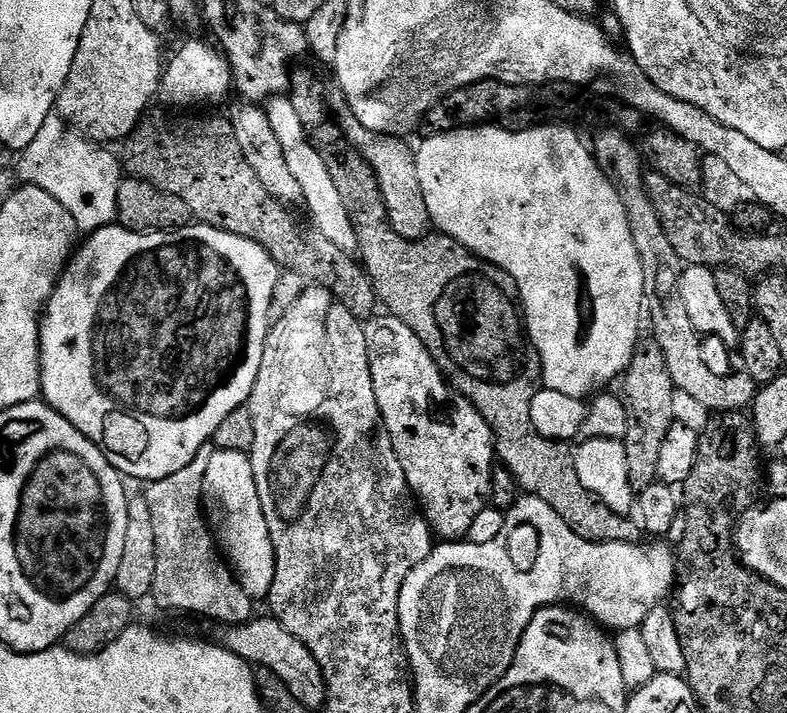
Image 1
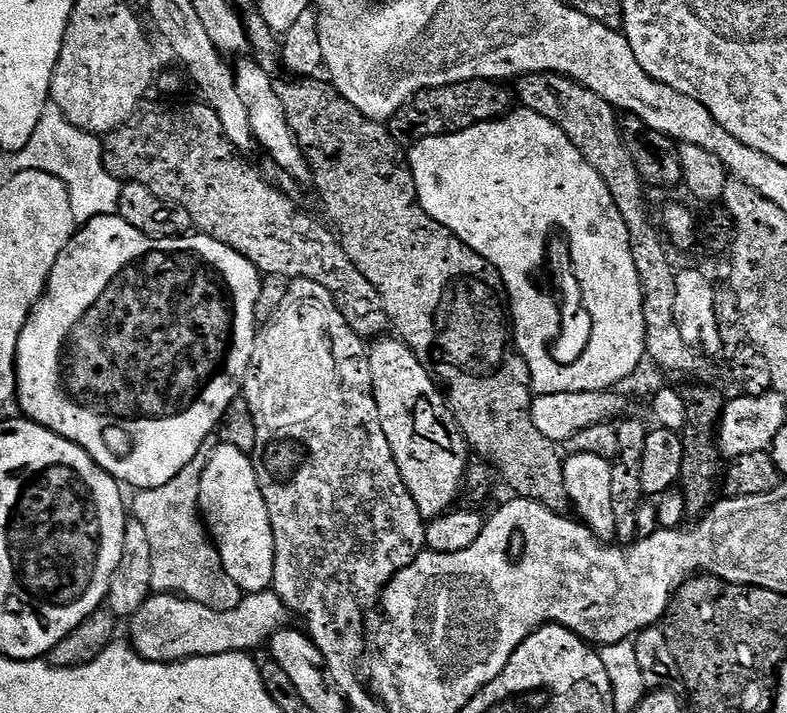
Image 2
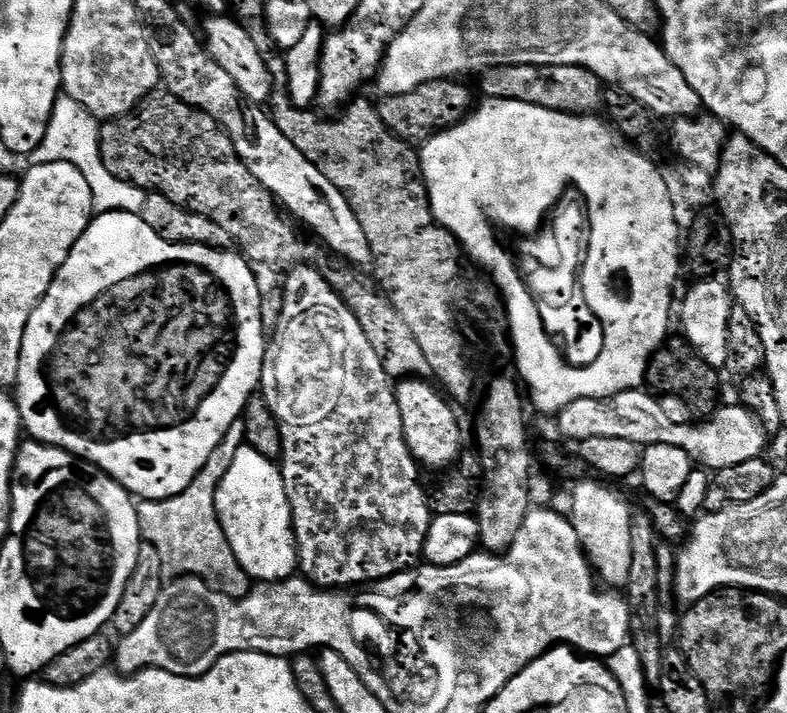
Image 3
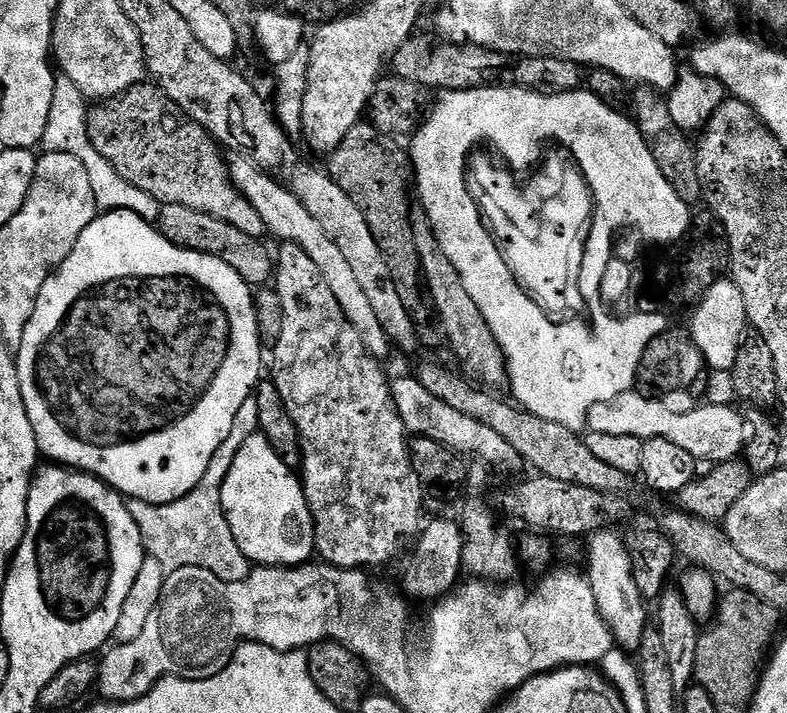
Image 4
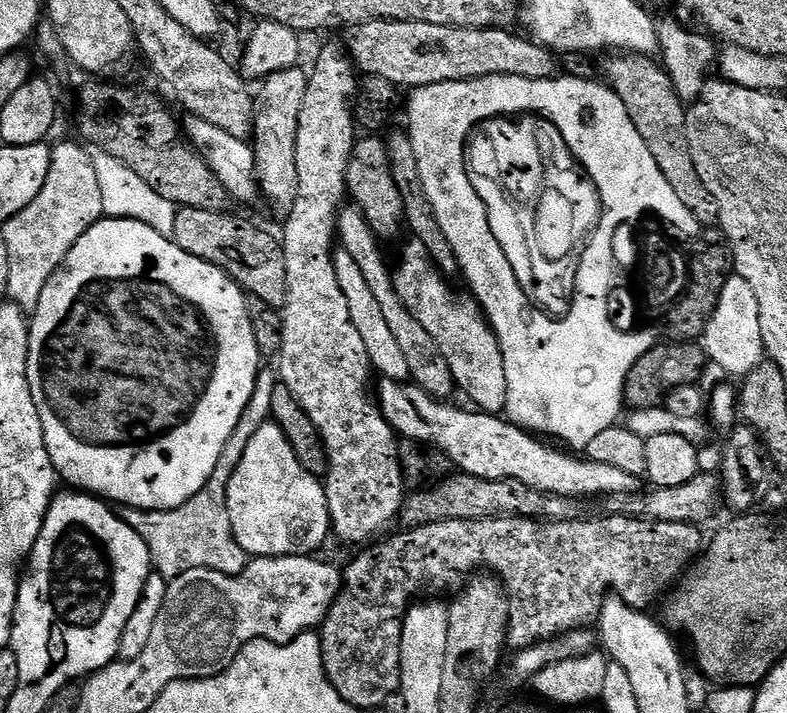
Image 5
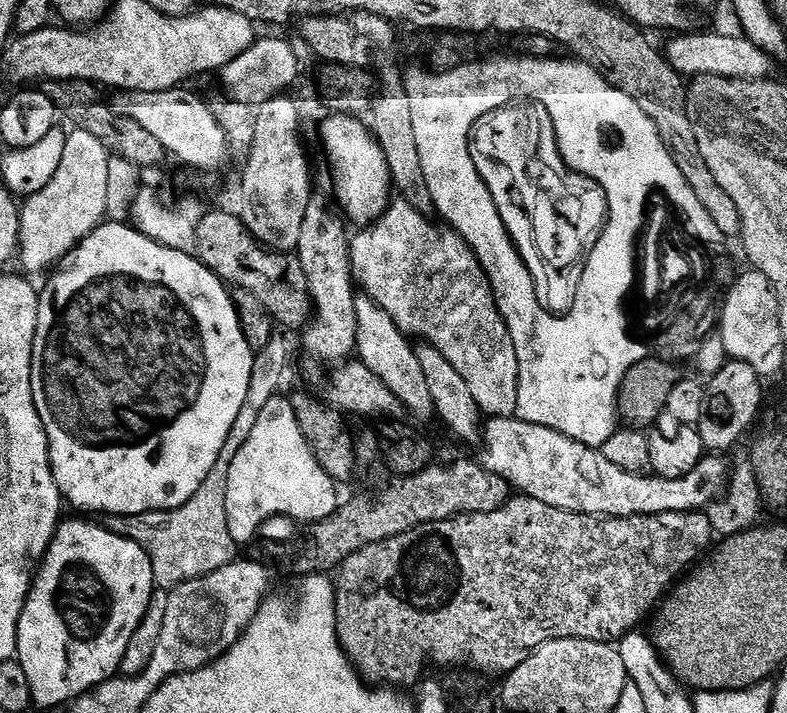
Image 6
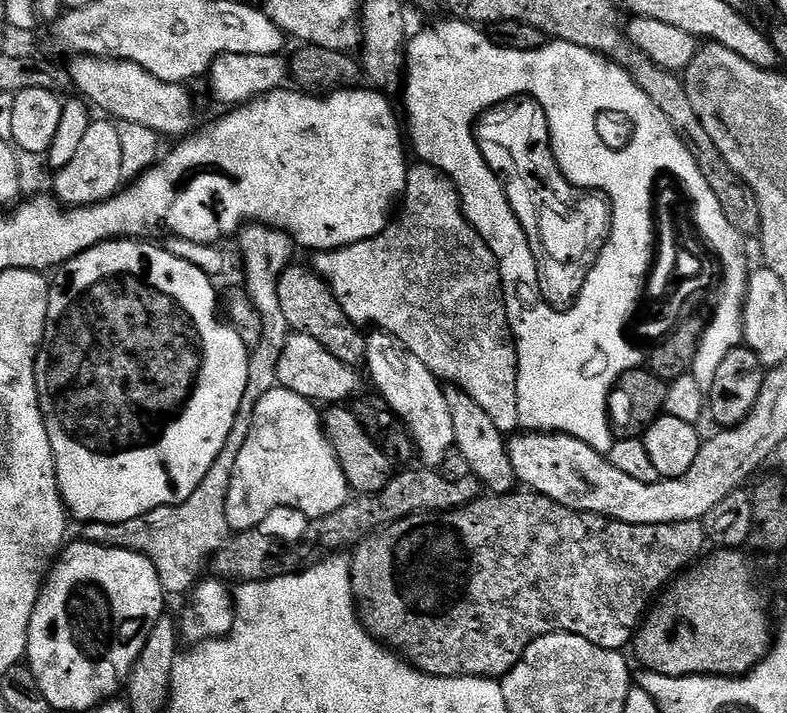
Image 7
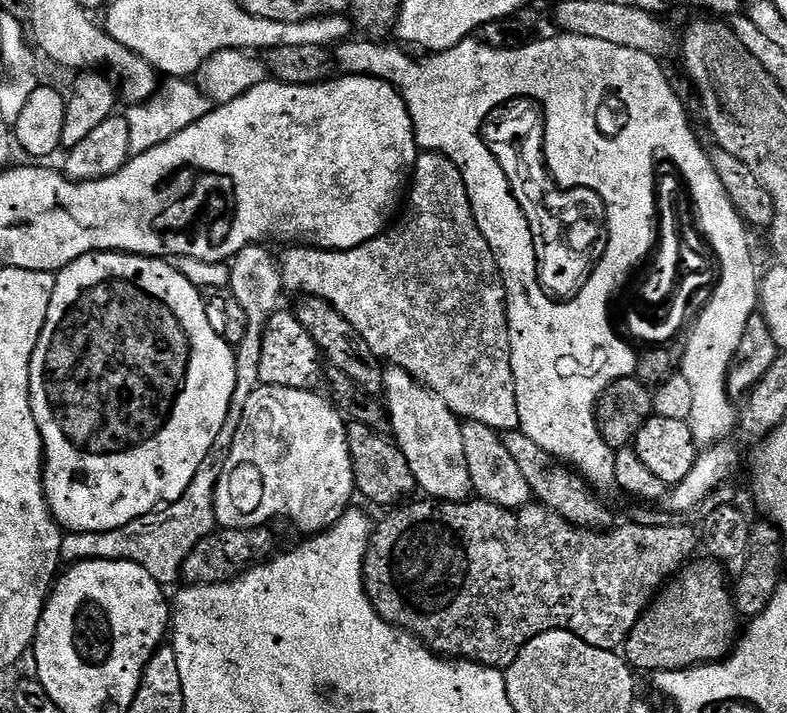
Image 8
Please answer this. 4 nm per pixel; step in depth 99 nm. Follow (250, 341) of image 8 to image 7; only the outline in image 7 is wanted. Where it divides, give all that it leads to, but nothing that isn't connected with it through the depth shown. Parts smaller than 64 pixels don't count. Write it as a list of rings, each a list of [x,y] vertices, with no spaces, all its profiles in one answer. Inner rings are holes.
[[[255,222],[245,224],[235,237],[234,243],[240,247],[240,256],[244,259],[244,281],[242,287],[248,294],[253,307],[260,315],[261,326],[264,329],[258,346],[251,349],[248,357],[248,381],[246,392],[242,394],[241,413],[251,413],[253,404],[257,404],[271,388],[277,387],[276,366],[280,351],[284,348],[284,341],[290,329],[286,318],[282,314],[282,306],[278,306],[278,292],[276,282],[280,275],[293,263],[292,252],[294,245],[292,239],[277,228],[267,228],[265,224]],[[233,430],[224,449],[210,466],[206,478],[202,478],[198,490],[194,490],[194,494],[190,494],[186,502],[175,504],[172,508],[150,510],[130,522],[121,524],[85,523],[83,539],[90,544],[137,552],[139,556],[145,556],[154,566],[165,593],[191,593],[201,579],[200,571],[203,568],[205,571],[212,556],[230,539],[224,502],[241,439],[241,433]]]

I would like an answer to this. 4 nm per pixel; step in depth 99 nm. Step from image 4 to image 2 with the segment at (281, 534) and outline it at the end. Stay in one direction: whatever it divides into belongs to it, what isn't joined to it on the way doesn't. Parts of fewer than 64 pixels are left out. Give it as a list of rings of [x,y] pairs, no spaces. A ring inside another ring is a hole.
[[[227,442],[221,443],[221,448],[207,457],[208,465],[200,487],[200,510],[204,523],[215,537],[230,578],[238,582],[245,594],[269,591],[276,578],[276,534],[272,529],[266,492],[252,459],[249,453]]]

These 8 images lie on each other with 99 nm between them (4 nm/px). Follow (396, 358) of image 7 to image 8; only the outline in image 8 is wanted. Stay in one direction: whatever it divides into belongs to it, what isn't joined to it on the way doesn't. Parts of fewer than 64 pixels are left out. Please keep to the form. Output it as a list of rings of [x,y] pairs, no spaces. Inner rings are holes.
[[[391,366],[385,367],[384,370],[382,396],[386,401],[394,443],[402,450],[402,454],[406,454],[406,462],[410,462],[410,470],[414,470],[417,489],[421,493],[424,491],[428,495],[425,497],[436,502],[459,502],[469,499],[473,495],[472,478],[462,448],[461,421],[450,410],[450,406],[446,406],[446,402],[442,402],[442,398],[438,398],[438,394],[434,394],[426,385],[419,384],[413,376],[406,374],[406,370]]]

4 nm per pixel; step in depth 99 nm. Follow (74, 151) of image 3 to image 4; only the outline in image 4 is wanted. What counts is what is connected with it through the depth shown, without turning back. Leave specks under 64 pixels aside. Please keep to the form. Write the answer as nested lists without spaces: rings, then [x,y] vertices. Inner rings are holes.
[[[61,72],[57,73],[54,82],[54,99],[50,101],[50,122],[46,122],[46,134],[42,141],[43,151],[74,154],[74,158],[78,158],[78,162],[86,166],[90,174],[90,186],[94,186],[97,209],[126,210],[144,217],[149,222],[155,221],[158,216],[158,201],[150,194],[138,190],[138,186],[130,186],[130,182],[119,176],[114,166],[110,166],[110,162],[106,162],[106,158],[102,158],[98,150],[94,150],[88,133],[89,111],[90,104],[82,94],[82,90],[74,86],[72,79]]]

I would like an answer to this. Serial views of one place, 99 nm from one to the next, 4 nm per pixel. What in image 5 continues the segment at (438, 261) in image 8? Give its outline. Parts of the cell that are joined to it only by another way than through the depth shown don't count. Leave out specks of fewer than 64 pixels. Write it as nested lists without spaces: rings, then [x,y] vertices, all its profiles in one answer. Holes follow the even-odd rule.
[[[415,238],[400,252],[400,265],[394,268],[392,282],[396,287],[402,306],[418,318],[430,338],[438,342],[438,350],[446,358],[456,379],[457,389],[465,392],[473,400],[479,411],[500,414],[508,406],[508,383],[506,382],[506,362],[494,330],[488,325],[488,318],[480,308],[480,303],[471,294],[455,296],[449,281],[428,254],[422,242]]]

